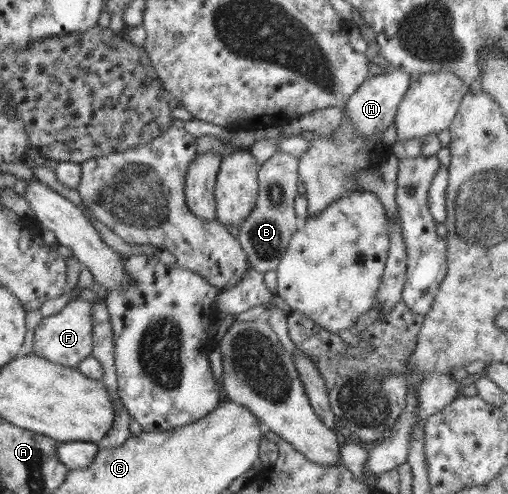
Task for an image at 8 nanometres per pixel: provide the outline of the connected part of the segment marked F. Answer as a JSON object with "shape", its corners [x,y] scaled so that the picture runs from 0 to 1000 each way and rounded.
{"shape":[[[154,601],[134,611],[118,634],[85,642],[79,658],[69,662],[63,717],[102,735],[150,745],[154,735],[181,715],[181,632],[181,615]]]}

